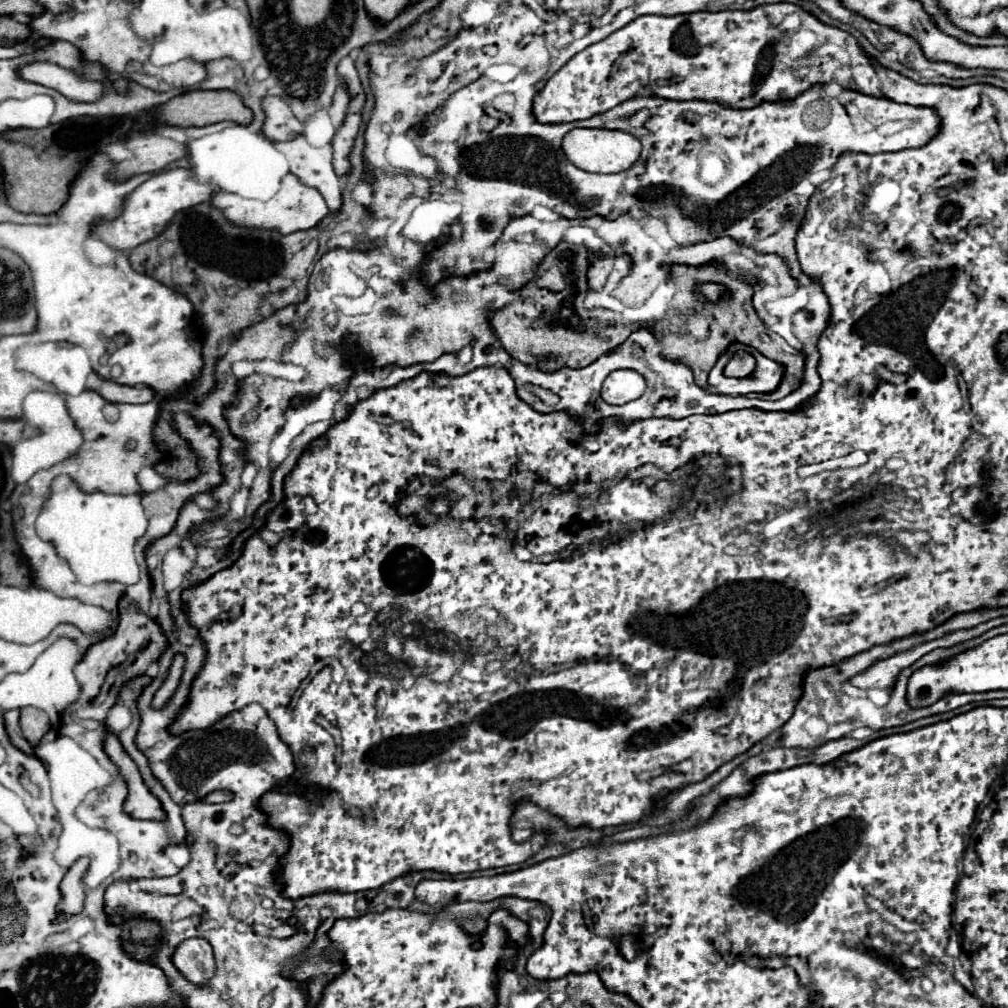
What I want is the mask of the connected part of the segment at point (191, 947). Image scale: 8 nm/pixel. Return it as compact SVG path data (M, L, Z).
M187 939L173 955L175 967L195 985L207 983L215 973L213 949L205 939Z

